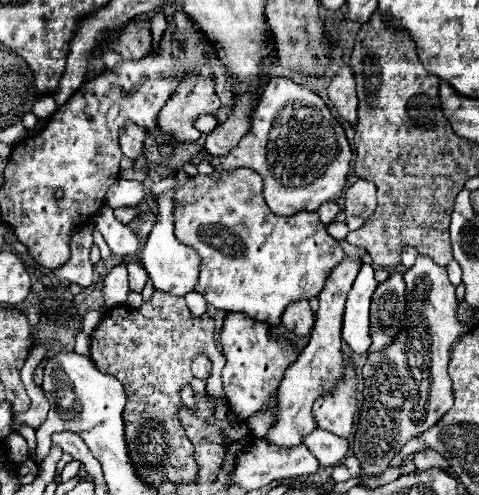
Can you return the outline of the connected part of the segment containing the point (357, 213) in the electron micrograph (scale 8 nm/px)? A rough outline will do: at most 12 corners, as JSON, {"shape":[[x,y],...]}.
{"shape":[[355,180],[345,192],[345,224],[363,226],[375,206],[375,184]]}

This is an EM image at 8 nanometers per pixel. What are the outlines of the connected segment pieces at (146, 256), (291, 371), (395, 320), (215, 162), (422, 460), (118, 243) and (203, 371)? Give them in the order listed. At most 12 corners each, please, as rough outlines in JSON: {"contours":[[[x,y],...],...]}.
{"contours":[[[175,188],[159,206],[143,252],[131,262],[157,290],[185,296],[199,278],[199,256],[173,234]],[[347,256],[319,294],[309,344],[279,386],[267,434],[297,446],[313,402],[343,378],[341,324],[361,268]],[[395,272],[371,300],[369,352],[397,336],[405,314],[405,282]],[[273,78],[217,172],[251,168],[275,214],[343,192],[351,146],[315,92]],[[435,450],[417,452],[417,470],[449,468],[449,462]],[[109,206],[95,216],[97,230],[113,254],[133,256],[137,234]],[[205,354],[193,360],[193,376],[207,380],[211,360]]]}

